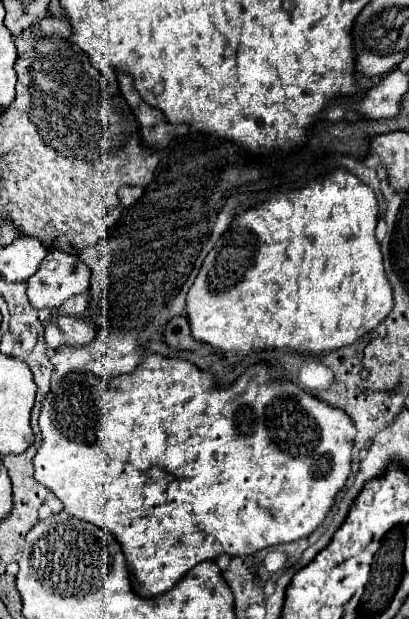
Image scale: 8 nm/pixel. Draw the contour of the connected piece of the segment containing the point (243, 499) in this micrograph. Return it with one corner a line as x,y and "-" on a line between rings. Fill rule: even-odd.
150,353
132,373
112,379
92,377
88,373
68,373
58,381
58,387
46,395
40,411
40,431
44,445
34,457
34,477
38,483
46,485
52,493
58,495
66,513
104,527
120,541
130,567
132,587
138,595
160,595
168,591
196,563
216,559
222,553
244,557
270,545
308,537
332,511
334,499
344,489
352,471
352,443
356,437
354,421
346,411
332,407
314,395
308,395
292,379
286,379
280,373
270,375
270,369
270,363
256,363
248,367
236,381
232,381
230,387
218,387
210,371
198,369
194,363
180,357
162,357
158,353

